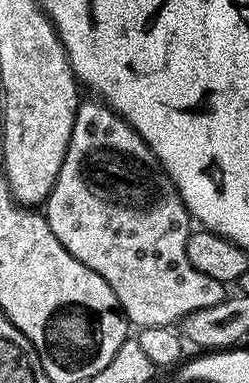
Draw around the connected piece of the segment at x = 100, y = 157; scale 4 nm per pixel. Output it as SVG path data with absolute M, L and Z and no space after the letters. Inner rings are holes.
M89 97L86 103L78 102L69 148L59 177L43 204L43 214L51 225L51 233L59 237L59 245L111 285L117 306L134 328L171 327L199 309L219 305L227 297L226 284L207 277L207 273L199 273L187 261L191 216L181 204L171 177L161 170L161 162L151 153L147 141L100 98Z

